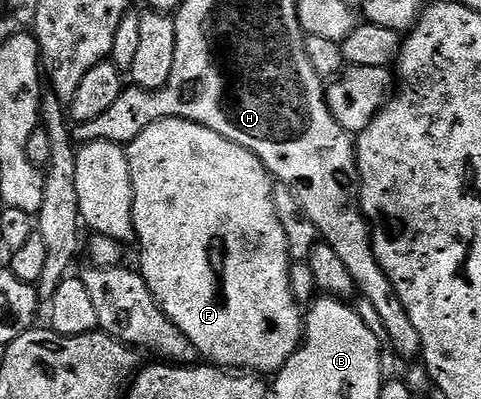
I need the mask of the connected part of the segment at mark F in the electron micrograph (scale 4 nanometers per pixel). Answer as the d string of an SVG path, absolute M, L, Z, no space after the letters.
M170 117L161 119L137 139L133 139L126 146L127 158L129 159L129 171L131 172L131 186L133 187L133 223L135 224L134 240L139 241L139 265L138 272L142 273L153 299L181 327L181 331L189 343L193 343L196 354L204 362L218 365L225 369L238 369L240 371L254 371L260 375L274 375L296 350L303 341L303 327L305 324L305 313L301 306L293 299L293 291L289 283L291 266L293 264L289 255L289 247L285 239L285 227L281 227L281 219L277 219L277 207L275 206L275 185L273 178L267 169L245 147L217 135L217 131L209 131L209 127L198 125L185 119Z

